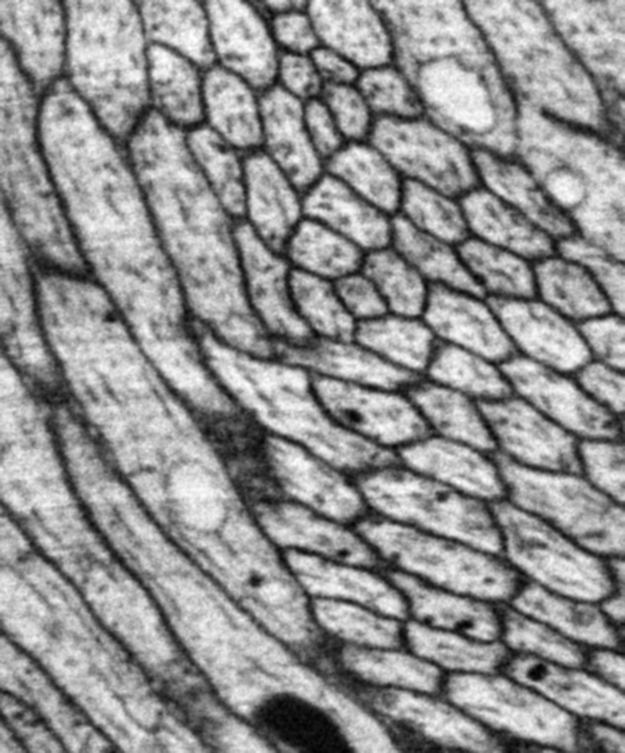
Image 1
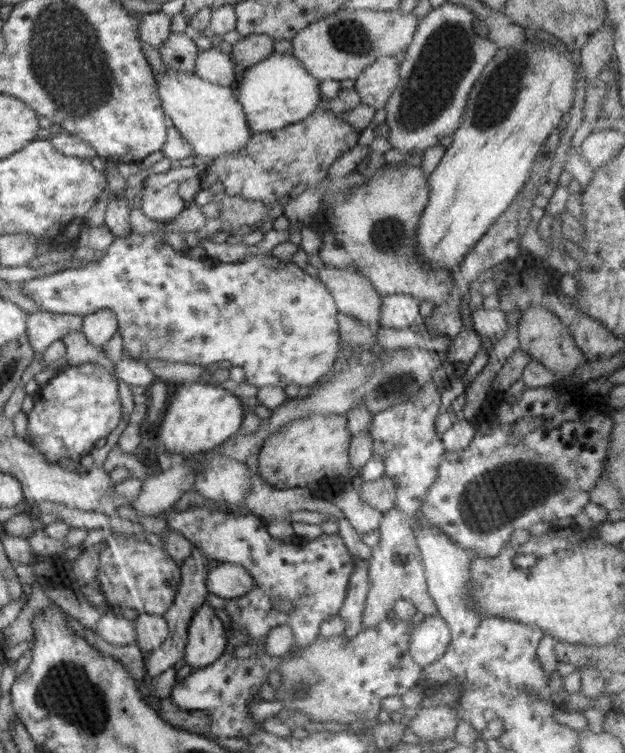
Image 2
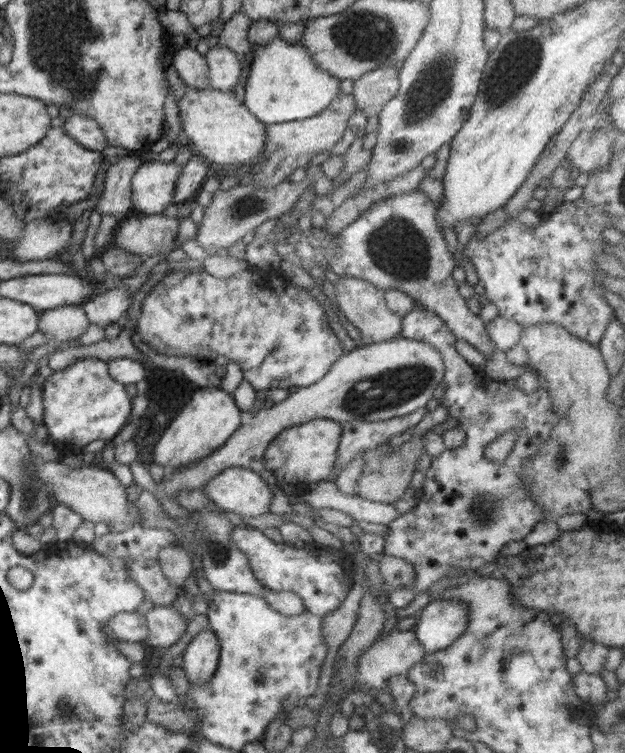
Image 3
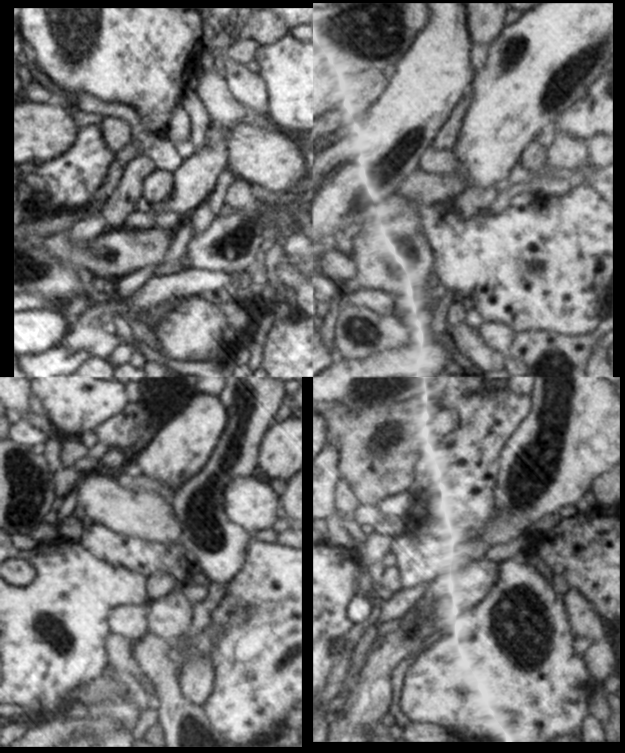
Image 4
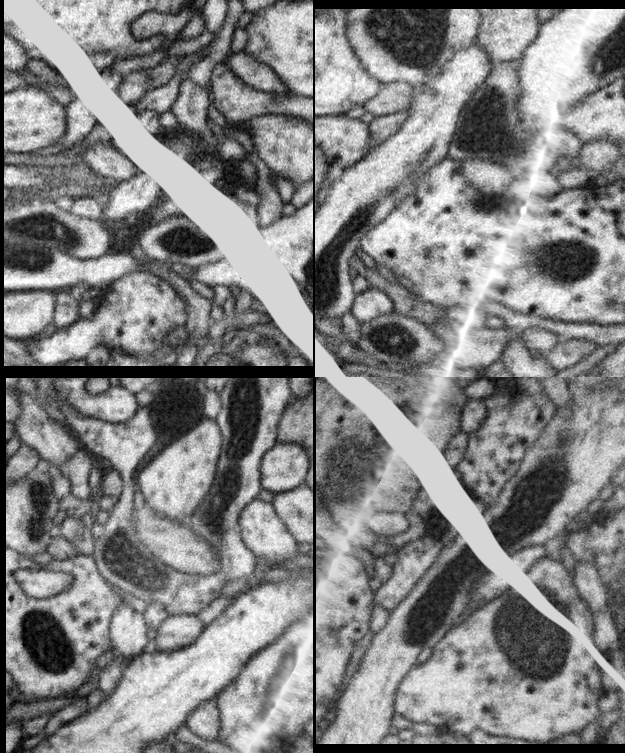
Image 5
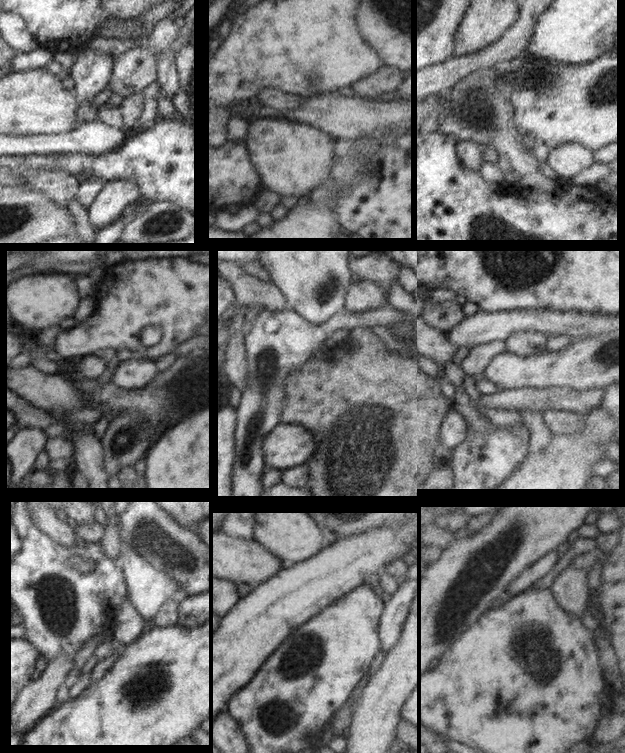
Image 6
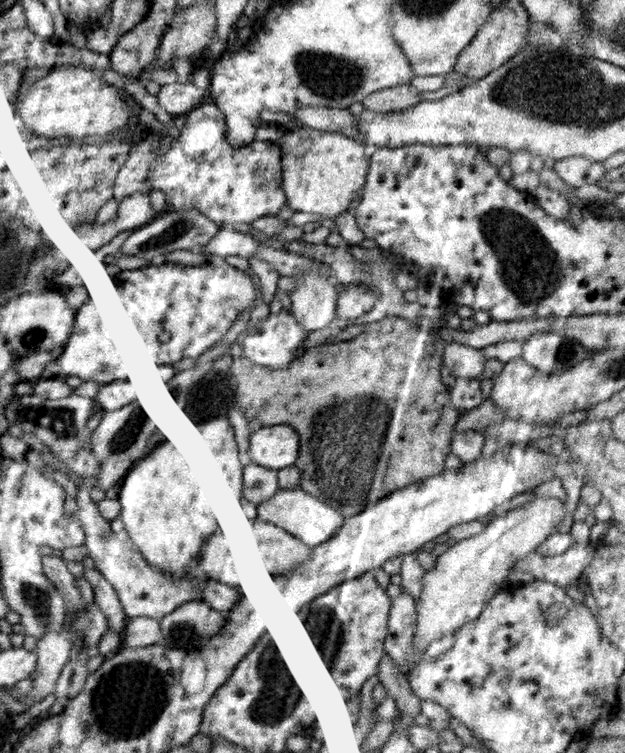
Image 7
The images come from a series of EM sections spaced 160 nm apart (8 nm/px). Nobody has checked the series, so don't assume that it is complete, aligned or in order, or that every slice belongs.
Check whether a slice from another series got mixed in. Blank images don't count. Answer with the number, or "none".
1

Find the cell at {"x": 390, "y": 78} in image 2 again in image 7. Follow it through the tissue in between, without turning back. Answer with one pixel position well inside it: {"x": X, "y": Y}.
{"x": 399, "y": 98}

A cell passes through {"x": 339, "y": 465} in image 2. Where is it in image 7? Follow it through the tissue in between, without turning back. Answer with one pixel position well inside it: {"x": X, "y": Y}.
{"x": 275, "y": 447}

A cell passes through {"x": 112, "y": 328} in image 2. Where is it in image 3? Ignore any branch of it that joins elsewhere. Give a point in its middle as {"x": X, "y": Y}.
{"x": 106, "y": 308}

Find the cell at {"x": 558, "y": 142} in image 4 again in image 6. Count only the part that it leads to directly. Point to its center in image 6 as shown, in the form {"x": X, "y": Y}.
{"x": 568, "y": 161}

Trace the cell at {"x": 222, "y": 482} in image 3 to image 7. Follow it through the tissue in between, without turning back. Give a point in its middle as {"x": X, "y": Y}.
{"x": 311, "y": 521}

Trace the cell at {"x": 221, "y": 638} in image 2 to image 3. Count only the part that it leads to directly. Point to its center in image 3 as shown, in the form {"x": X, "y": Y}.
{"x": 201, "y": 658}

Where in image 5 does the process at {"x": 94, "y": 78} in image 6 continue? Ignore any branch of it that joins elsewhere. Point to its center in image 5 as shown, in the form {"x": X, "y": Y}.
{"x": 82, "y": 114}

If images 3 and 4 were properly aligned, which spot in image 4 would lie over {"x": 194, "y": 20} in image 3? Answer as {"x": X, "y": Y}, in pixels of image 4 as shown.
{"x": 208, "y": 32}

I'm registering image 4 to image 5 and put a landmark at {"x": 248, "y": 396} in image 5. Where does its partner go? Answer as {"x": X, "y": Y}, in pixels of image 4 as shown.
{"x": 248, "y": 377}

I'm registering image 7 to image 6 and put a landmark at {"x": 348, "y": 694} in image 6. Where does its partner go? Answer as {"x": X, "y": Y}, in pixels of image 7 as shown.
{"x": 356, "y": 678}

